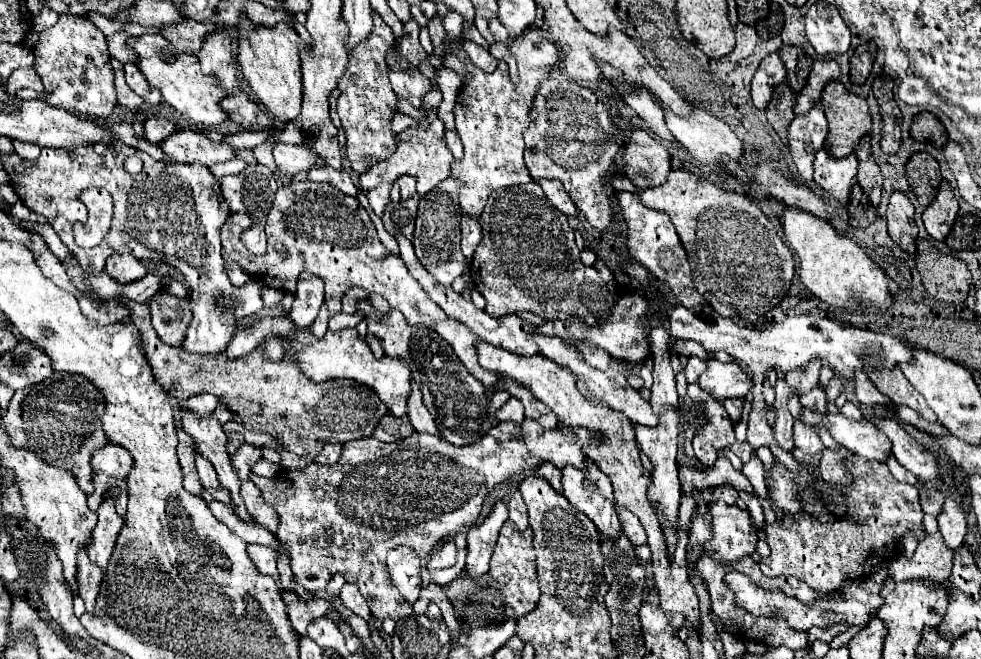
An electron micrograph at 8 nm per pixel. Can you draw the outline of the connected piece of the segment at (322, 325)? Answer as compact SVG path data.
M325 302L321 306L320 312L313 322L313 324L308 328L312 334L318 336L318 338L322 338L328 329L328 320L329 320L329 313L328 308L326 308Z

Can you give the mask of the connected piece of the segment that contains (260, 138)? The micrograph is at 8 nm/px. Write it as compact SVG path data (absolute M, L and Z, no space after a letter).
M238 132L238 134L226 136L226 142L232 144L236 150L254 148L254 146L266 142L266 134L264 132Z

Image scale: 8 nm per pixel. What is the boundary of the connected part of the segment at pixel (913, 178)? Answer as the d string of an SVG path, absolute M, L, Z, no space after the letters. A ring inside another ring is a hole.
M916 152L908 160L906 178L908 178L910 186L916 190L920 204L928 206L932 202L932 198L936 196L936 190L942 180L940 164L928 152Z

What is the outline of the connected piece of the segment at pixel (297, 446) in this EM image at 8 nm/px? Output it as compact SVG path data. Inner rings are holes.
M126 298L132 312L132 322L138 326L146 350L148 364L156 376L156 382L180 400L208 392L214 394L220 404L242 418L242 426L254 432L268 432L278 438L286 450L316 458L328 442L348 442L372 436L380 418L388 412L384 402L364 384L352 380L328 380L322 384L304 378L304 374L292 366L288 358L270 362L260 346L248 356L228 360L226 354L202 356L188 354L182 348L160 342L150 324L150 308Z

